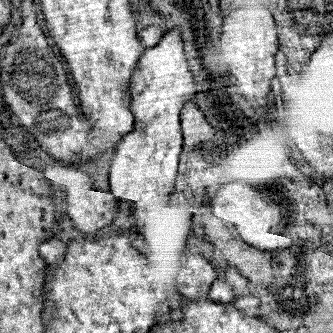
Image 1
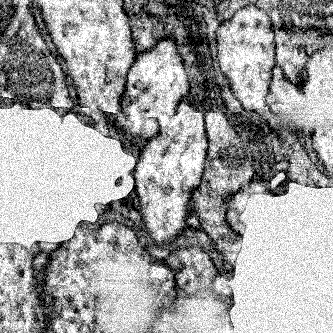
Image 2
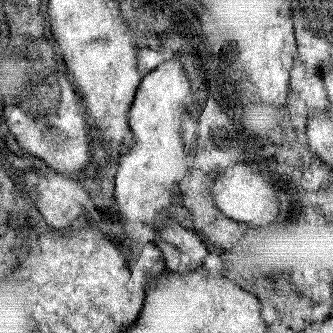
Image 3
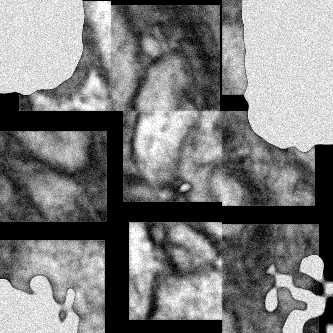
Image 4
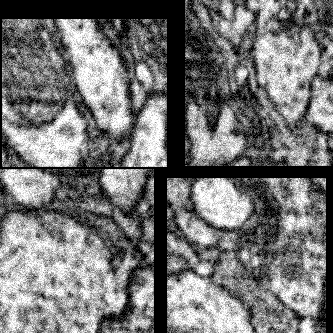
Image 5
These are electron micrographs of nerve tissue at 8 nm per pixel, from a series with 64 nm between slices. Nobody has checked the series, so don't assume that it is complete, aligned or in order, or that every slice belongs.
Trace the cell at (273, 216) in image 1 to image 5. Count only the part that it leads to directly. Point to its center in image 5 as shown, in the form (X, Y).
(217, 199)

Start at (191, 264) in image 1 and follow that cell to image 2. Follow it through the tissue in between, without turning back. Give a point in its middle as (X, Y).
(194, 272)

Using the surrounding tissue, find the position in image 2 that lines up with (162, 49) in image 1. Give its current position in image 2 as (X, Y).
(160, 52)

